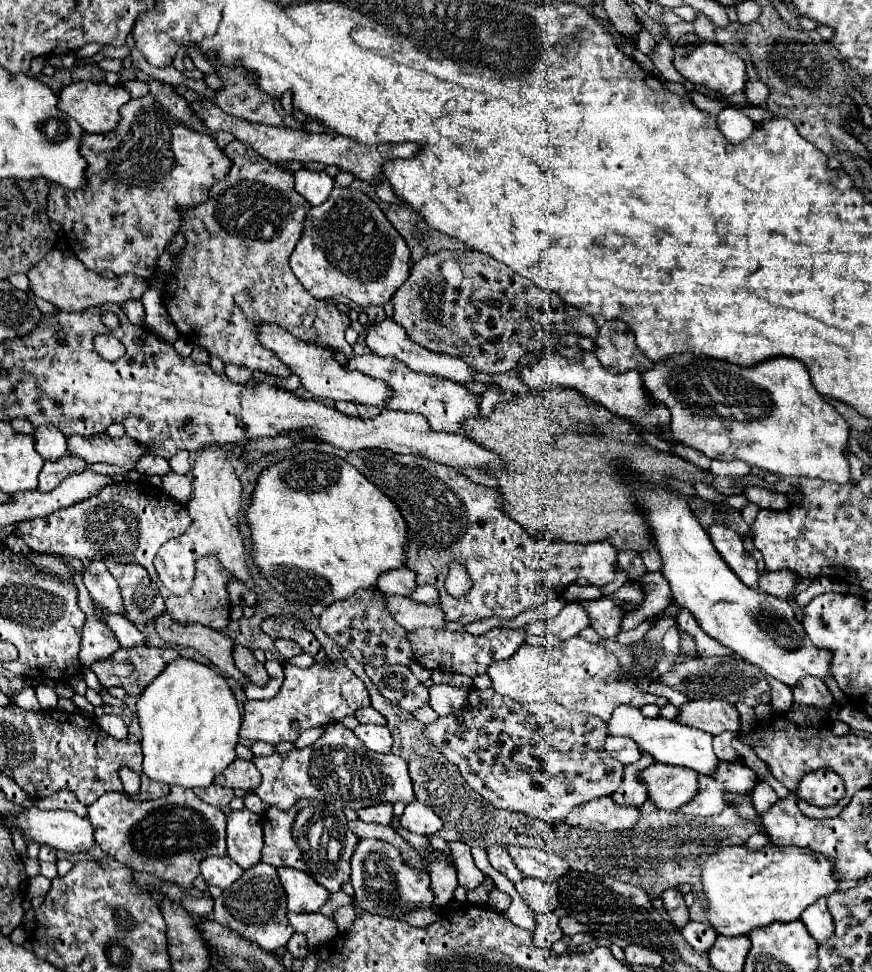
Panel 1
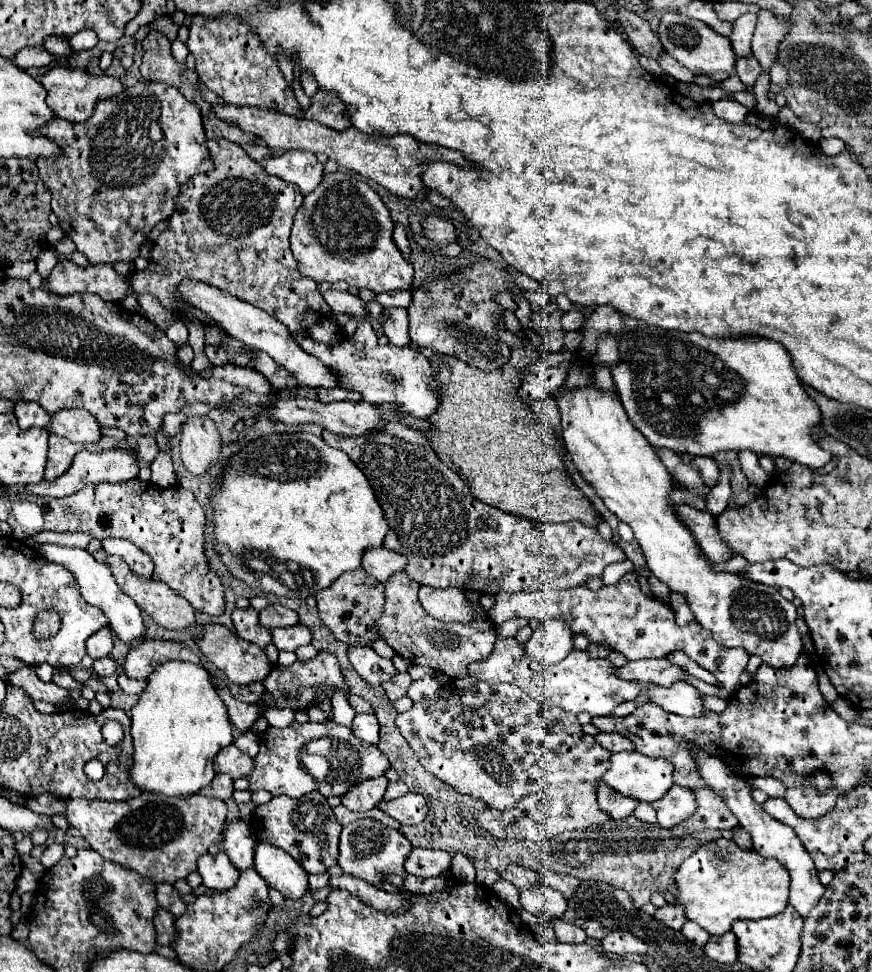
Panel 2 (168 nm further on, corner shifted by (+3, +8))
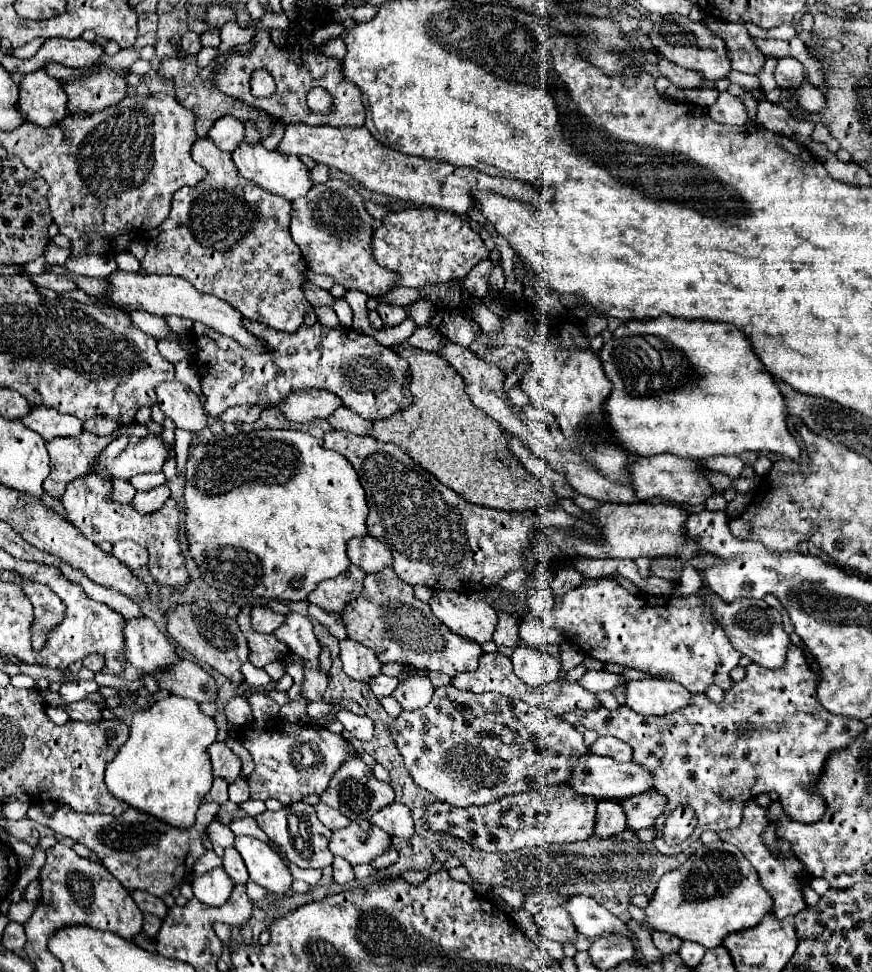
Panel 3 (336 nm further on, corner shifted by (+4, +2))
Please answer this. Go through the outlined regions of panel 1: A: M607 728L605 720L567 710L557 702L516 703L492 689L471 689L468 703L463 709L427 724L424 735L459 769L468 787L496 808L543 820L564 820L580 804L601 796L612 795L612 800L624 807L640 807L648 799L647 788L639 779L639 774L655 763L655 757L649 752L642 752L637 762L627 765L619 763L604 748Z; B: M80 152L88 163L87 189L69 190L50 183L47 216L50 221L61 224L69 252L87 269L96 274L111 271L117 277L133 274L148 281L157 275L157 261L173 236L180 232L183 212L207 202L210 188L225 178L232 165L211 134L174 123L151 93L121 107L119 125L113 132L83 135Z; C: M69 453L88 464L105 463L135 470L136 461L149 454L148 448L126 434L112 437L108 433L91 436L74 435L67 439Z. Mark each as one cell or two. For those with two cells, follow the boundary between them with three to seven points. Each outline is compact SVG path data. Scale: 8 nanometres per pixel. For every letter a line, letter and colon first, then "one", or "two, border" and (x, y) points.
A: two, border (624, 765), (622, 778), (612, 794)
B: one
C: one

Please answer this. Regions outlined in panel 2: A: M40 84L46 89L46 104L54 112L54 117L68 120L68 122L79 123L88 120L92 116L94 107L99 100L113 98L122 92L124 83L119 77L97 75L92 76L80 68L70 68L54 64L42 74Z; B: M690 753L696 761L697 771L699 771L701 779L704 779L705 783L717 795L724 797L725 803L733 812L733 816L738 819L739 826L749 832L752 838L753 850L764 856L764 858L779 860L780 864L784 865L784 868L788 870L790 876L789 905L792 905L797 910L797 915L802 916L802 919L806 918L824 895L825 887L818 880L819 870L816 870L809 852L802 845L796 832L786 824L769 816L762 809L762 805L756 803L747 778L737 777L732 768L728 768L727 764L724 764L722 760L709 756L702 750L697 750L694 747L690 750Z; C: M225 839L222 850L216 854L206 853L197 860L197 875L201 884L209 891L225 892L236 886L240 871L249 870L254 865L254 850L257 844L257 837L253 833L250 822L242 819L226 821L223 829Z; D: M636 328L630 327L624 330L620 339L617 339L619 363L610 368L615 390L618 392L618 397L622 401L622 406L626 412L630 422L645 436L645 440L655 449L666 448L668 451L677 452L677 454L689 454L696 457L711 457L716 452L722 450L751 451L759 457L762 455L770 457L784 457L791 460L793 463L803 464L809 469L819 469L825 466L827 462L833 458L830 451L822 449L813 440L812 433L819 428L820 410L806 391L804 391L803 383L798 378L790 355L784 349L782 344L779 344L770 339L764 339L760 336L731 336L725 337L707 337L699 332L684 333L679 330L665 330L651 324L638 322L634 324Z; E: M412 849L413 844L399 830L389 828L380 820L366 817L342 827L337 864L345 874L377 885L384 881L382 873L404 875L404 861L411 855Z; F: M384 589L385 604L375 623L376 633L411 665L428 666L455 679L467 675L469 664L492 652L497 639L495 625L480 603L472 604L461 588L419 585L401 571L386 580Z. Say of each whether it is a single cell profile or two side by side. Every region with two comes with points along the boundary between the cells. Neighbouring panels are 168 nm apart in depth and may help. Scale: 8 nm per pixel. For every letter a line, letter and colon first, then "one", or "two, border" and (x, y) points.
A: one
B: one
C: two, border (221, 850), (229, 860), (240, 870)
D: one
E: one
F: two, border (421, 585), (418, 588), (418, 600), (431, 616), (447, 622), (488, 619)

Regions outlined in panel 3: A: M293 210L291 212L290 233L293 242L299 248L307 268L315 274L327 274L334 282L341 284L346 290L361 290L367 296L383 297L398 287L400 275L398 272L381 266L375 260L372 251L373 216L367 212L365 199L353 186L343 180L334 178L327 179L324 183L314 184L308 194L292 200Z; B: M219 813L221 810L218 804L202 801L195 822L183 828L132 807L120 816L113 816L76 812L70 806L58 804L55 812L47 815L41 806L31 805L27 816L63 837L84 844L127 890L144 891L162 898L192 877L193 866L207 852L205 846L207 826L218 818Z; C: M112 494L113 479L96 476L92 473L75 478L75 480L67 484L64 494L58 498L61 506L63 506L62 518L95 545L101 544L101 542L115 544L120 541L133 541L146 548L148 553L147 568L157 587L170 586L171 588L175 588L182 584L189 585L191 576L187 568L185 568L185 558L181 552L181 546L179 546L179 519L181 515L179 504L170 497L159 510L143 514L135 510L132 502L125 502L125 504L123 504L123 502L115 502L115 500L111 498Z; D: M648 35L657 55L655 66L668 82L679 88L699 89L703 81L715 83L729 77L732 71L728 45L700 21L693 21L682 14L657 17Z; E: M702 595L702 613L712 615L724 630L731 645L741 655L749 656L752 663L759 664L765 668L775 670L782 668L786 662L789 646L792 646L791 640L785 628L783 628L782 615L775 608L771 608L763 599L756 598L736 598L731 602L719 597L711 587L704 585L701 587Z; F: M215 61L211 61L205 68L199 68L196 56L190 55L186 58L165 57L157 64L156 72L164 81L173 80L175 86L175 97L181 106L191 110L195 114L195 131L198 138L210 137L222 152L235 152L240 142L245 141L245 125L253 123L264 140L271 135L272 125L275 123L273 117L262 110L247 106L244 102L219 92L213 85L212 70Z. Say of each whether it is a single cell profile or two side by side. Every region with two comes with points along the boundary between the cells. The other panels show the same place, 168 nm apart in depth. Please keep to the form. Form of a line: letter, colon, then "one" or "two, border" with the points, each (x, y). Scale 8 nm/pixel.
A: one
B: one
C: one
D: two, border (654, 51), (660, 51), (679, 66), (696, 71), (704, 80)
E: one
F: two, border (244, 125), (232, 115), (223, 115), (210, 128), (208, 136)

